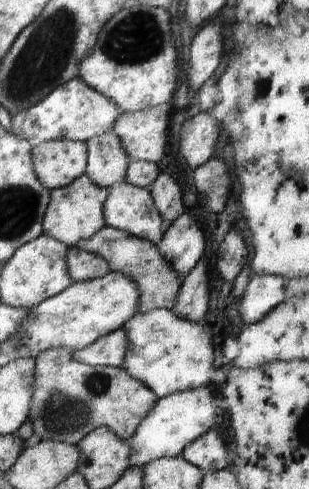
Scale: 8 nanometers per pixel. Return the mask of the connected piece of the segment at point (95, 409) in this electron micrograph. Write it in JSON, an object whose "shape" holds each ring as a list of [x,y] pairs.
{"shape":[[[57,347],[40,352],[35,357],[35,382],[31,398],[29,418],[37,440],[55,440],[78,445],[89,432],[98,427],[106,427],[114,431],[122,440],[129,441],[136,434],[137,428],[145,420],[155,403],[157,394],[142,381],[130,376],[123,367],[89,365],[78,362],[72,349]]]}

